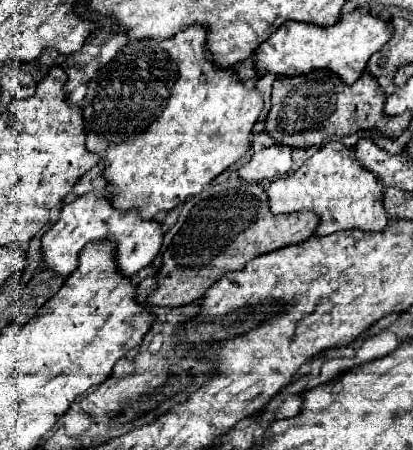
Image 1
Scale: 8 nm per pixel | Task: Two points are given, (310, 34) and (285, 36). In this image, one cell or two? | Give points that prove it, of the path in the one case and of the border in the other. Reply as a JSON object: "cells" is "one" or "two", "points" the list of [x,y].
{"cells":"one","points":[[297,34]]}

